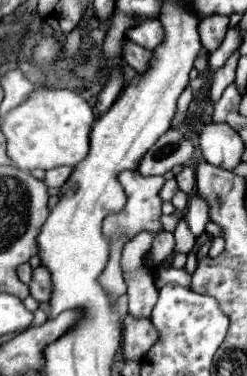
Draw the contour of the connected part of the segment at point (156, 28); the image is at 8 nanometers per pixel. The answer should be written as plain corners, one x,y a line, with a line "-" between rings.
152,18
140,20
136,26
126,30
126,36
148,50
154,50
162,42
162,26
158,20

